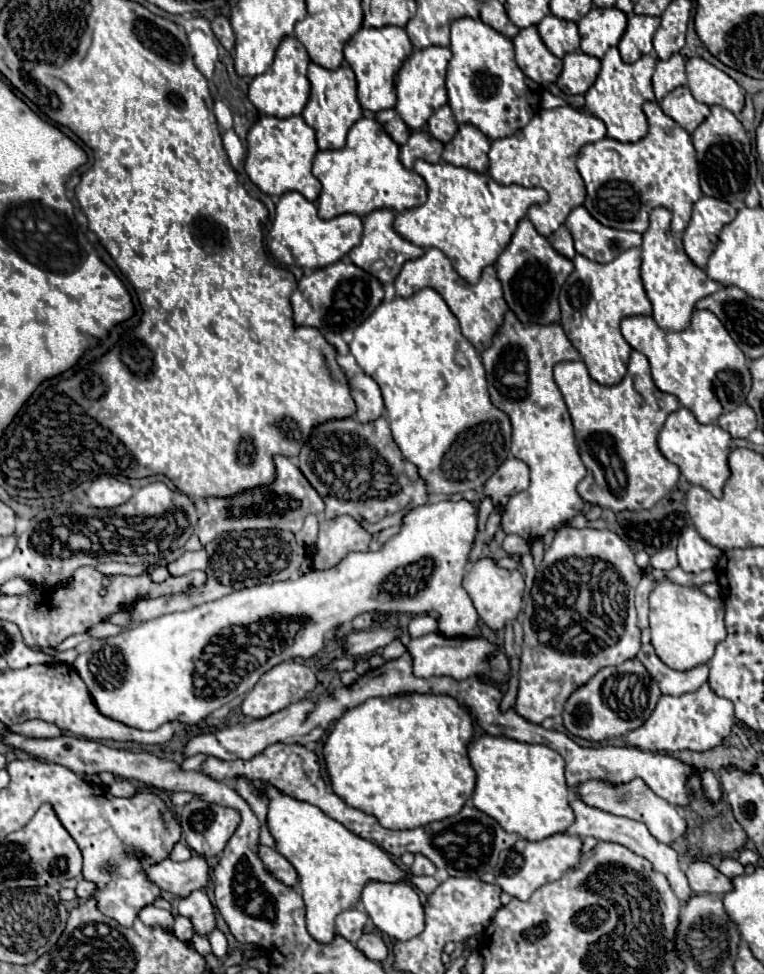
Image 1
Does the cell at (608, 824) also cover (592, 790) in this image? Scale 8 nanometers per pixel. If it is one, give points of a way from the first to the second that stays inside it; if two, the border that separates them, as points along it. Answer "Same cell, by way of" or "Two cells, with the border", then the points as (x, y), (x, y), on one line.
Two cells, with the border (578, 796), (587, 805), (591, 805), (591, 807), (598, 807), (603, 811), (607, 811), (607, 813), (640, 821), (648, 829)

